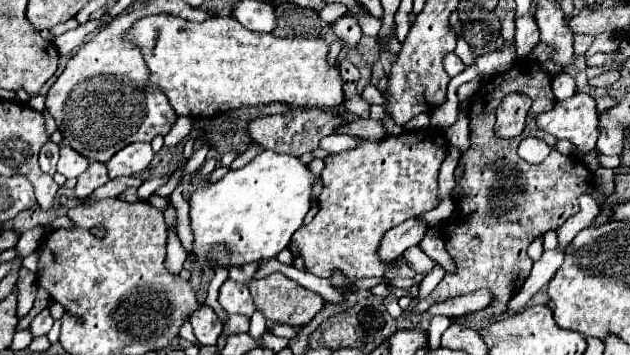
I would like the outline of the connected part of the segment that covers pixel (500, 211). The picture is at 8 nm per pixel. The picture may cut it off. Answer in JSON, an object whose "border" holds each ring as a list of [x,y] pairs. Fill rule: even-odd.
{"border":[[[520,59],[514,63],[510,71],[492,77],[480,87],[486,89],[486,99],[482,91],[470,99],[472,147],[460,159],[460,163],[464,165],[464,177],[460,179],[464,197],[456,199],[456,211],[448,219],[442,233],[448,253],[456,259],[458,273],[456,275],[446,273],[446,277],[438,283],[436,291],[432,291],[426,299],[418,303],[416,307],[418,313],[428,311],[434,303],[486,287],[494,293],[494,303],[488,309],[468,315],[468,325],[482,325],[494,315],[500,315],[502,311],[506,311],[508,301],[518,293],[518,289],[530,275],[532,259],[526,253],[528,245],[546,231],[558,231],[568,217],[576,215],[580,211],[578,205],[580,195],[588,193],[594,197],[598,205],[602,205],[602,195],[596,189],[596,179],[592,171],[588,171],[588,167],[578,157],[574,163],[572,157],[560,155],[554,149],[556,139],[536,127],[536,115],[550,111],[556,103],[550,83],[552,79],[546,73],[542,73],[538,61]],[[510,93],[528,95],[532,99],[532,109],[528,113],[526,127],[520,137],[500,139],[494,135],[496,107]],[[526,137],[536,137],[550,145],[552,151],[542,163],[532,165],[518,157],[516,149],[520,141]]]}

